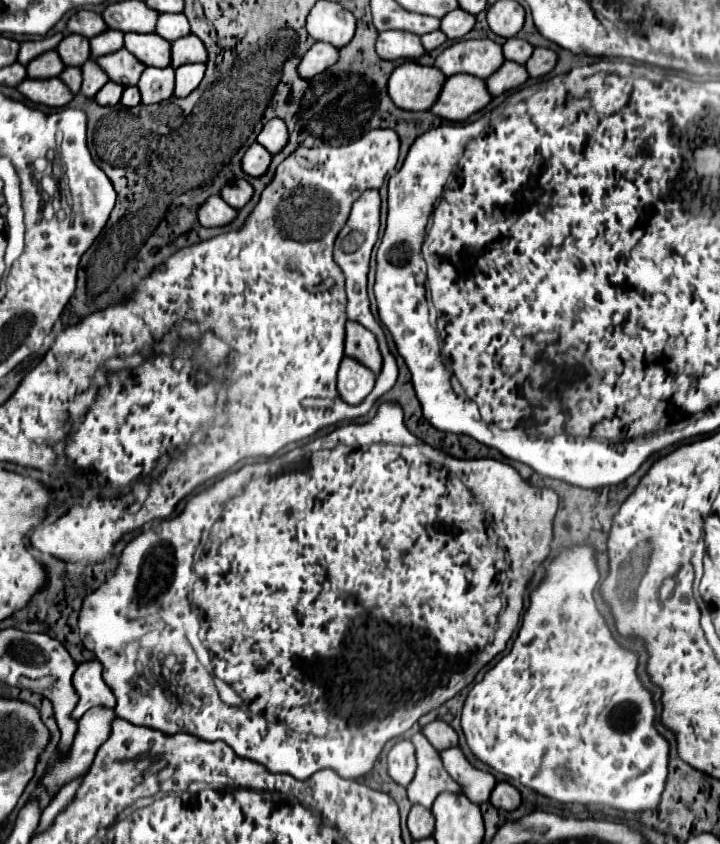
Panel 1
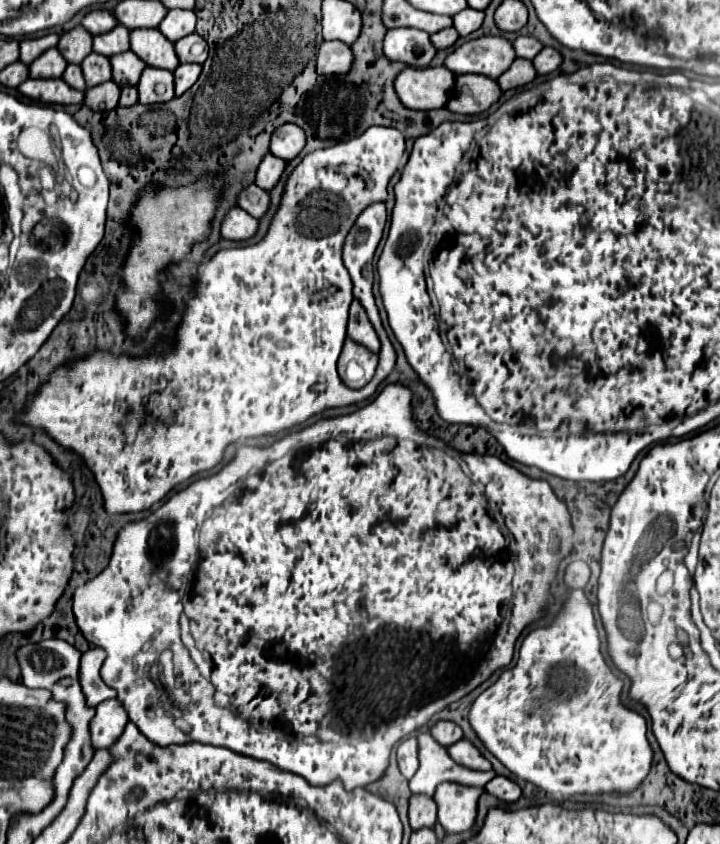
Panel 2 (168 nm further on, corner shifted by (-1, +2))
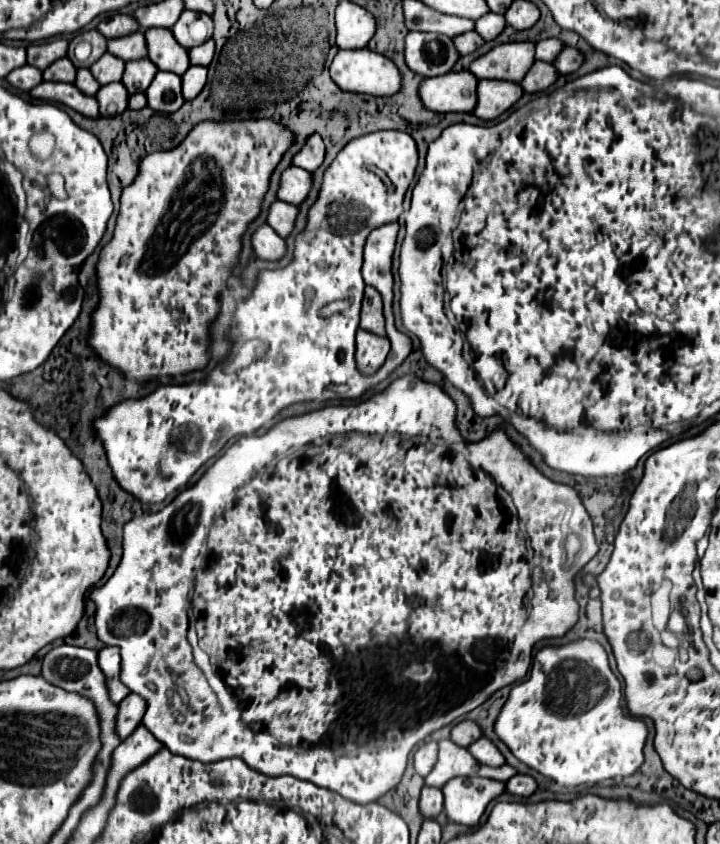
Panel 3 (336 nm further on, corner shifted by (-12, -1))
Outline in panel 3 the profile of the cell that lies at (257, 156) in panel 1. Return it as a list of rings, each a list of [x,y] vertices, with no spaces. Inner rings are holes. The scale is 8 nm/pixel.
[[[290,165],[288,169],[284,169],[282,177],[280,177],[280,187],[278,187],[278,199],[292,203],[292,205],[300,205],[310,189],[312,177],[308,171]]]

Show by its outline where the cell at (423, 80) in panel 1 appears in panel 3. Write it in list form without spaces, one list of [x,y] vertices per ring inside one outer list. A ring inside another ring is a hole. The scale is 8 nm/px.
[[[450,71],[440,77],[424,79],[420,83],[418,95],[422,105],[434,113],[470,113],[476,105],[476,83],[478,79],[470,71]]]

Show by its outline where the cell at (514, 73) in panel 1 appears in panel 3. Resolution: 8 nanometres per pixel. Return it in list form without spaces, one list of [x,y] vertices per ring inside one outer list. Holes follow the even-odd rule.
[[[536,61],[530,67],[530,71],[526,73],[526,77],[520,81],[520,87],[526,93],[538,93],[538,91],[544,91],[546,87],[550,87],[556,81],[556,77],[558,77],[558,73],[552,63]]]

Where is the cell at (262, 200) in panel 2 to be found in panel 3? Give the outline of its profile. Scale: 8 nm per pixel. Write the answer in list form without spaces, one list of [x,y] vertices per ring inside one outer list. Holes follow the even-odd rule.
[[[276,199],[276,201],[270,205],[270,209],[268,209],[268,225],[270,225],[280,237],[288,237],[288,233],[290,233],[292,227],[294,227],[296,215],[298,215],[298,207],[296,207],[296,205],[290,205],[290,203],[284,203],[284,201]]]

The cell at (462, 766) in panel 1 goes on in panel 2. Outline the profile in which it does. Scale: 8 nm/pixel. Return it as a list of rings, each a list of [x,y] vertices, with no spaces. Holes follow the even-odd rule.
[[[459,740],[455,744],[451,744],[449,748],[449,756],[465,766],[465,768],[471,768],[471,770],[491,770],[491,762],[487,758],[483,758],[483,754],[469,742],[469,740]]]

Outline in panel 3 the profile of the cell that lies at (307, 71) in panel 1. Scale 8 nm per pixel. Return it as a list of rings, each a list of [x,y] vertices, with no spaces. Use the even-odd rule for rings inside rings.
[[[368,47],[364,49],[340,49],[330,65],[330,77],[334,83],[344,89],[344,91],[354,91],[354,93],[368,93],[376,97],[384,95],[394,95],[400,91],[400,71],[396,65],[392,65],[390,59],[386,59],[380,53],[370,51]]]

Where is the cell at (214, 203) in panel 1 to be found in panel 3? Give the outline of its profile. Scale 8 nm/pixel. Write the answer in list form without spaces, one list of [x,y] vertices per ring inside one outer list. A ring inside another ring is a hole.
[[[266,223],[254,231],[252,247],[254,247],[254,253],[260,259],[266,259],[266,261],[276,261],[286,251],[284,239],[270,225],[266,225]]]

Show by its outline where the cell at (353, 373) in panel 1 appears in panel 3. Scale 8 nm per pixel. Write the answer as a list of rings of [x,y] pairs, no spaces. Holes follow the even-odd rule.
[[[368,331],[356,333],[356,365],[362,375],[374,375],[386,361],[390,341]]]

